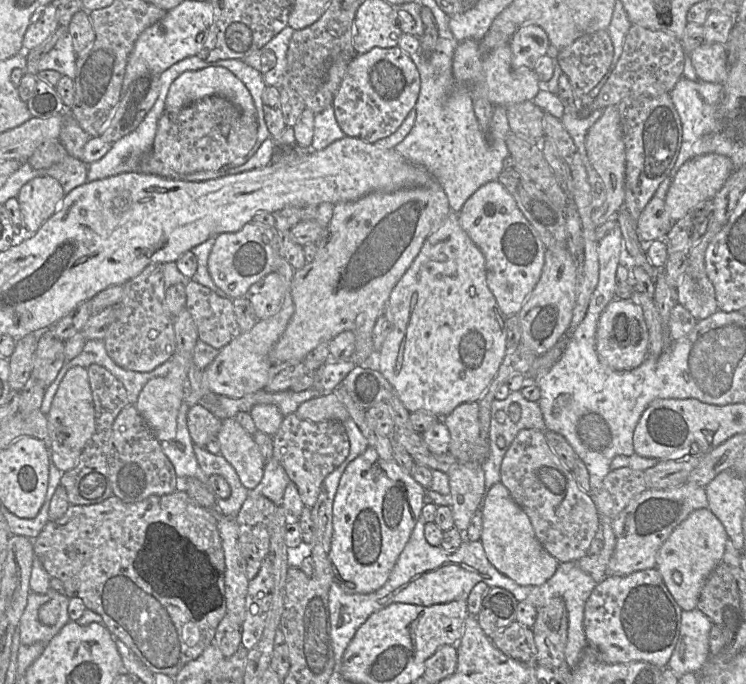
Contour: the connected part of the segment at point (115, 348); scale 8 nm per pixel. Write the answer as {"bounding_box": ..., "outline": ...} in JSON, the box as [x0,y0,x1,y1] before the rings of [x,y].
{"bounding_box":[104,264,176,372],"outline":[[[150,264],[123,285],[123,295],[115,305],[115,321],[104,337],[109,357],[120,367],[150,372],[171,359],[176,351],[174,317],[165,304],[166,286],[162,264]]]}

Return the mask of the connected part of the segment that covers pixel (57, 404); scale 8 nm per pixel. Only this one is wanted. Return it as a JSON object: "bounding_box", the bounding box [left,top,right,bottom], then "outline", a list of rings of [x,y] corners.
{"bounding_box":[46,366,95,472],"outline":[[[73,366],[66,372],[46,417],[53,463],[61,472],[71,470],[78,464],[86,443],[95,431],[95,410],[86,368]]]}

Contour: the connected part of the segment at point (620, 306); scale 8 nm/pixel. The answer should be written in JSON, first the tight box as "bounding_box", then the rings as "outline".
{"bounding_box":[595,299,649,371],"outline":[[[629,299],[612,300],[599,317],[595,346],[600,361],[612,370],[629,371],[639,367],[649,347],[649,331],[641,308]]]}

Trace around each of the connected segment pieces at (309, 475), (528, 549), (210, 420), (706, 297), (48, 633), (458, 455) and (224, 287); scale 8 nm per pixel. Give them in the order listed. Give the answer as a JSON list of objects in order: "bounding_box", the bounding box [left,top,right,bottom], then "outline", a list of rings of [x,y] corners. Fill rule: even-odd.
[{"bounding_box":[272,413,350,508],"outline":[[[295,413],[283,417],[278,431],[272,436],[272,442],[272,458],[284,468],[289,480],[296,485],[301,501],[308,508],[316,503],[325,477],[345,460],[350,450],[349,438],[342,422],[311,422],[298,418]]]},{"bounding_box":[481,482,560,585],"outline":[[[501,482],[495,483],[487,493],[482,508],[481,542],[489,562],[519,585],[542,585],[560,564],[539,542],[528,515]]]},{"bounding_box":[187,404,221,447],"outline":[[[195,404],[187,412],[187,426],[193,443],[204,447],[218,434],[221,420],[203,405]]]},{"bounding_box":[676,272,718,321],"outline":[[[686,272],[676,291],[678,303],[698,321],[718,311],[715,289],[708,276],[692,277]]]},{"bounding_box":[20,590,70,645],"outline":[[[47,590],[47,594],[30,592],[26,607],[20,618],[20,644],[32,645],[38,642],[47,644],[70,621],[68,605],[70,598],[61,595],[56,590]],[[49,600],[56,600],[60,605],[57,622],[52,626],[42,624],[38,619],[39,608]]]},{"bounding_box":[441,402,480,461],"outline":[[[478,402],[461,403],[441,419],[450,434],[448,453],[459,461],[470,461],[469,449],[480,437]]]},{"bounding_box":[208,222,277,300],"outline":[[[249,222],[237,232],[221,233],[216,236],[208,258],[208,271],[215,285],[234,300],[244,297],[251,285],[275,271],[277,256],[276,229]]]}]

